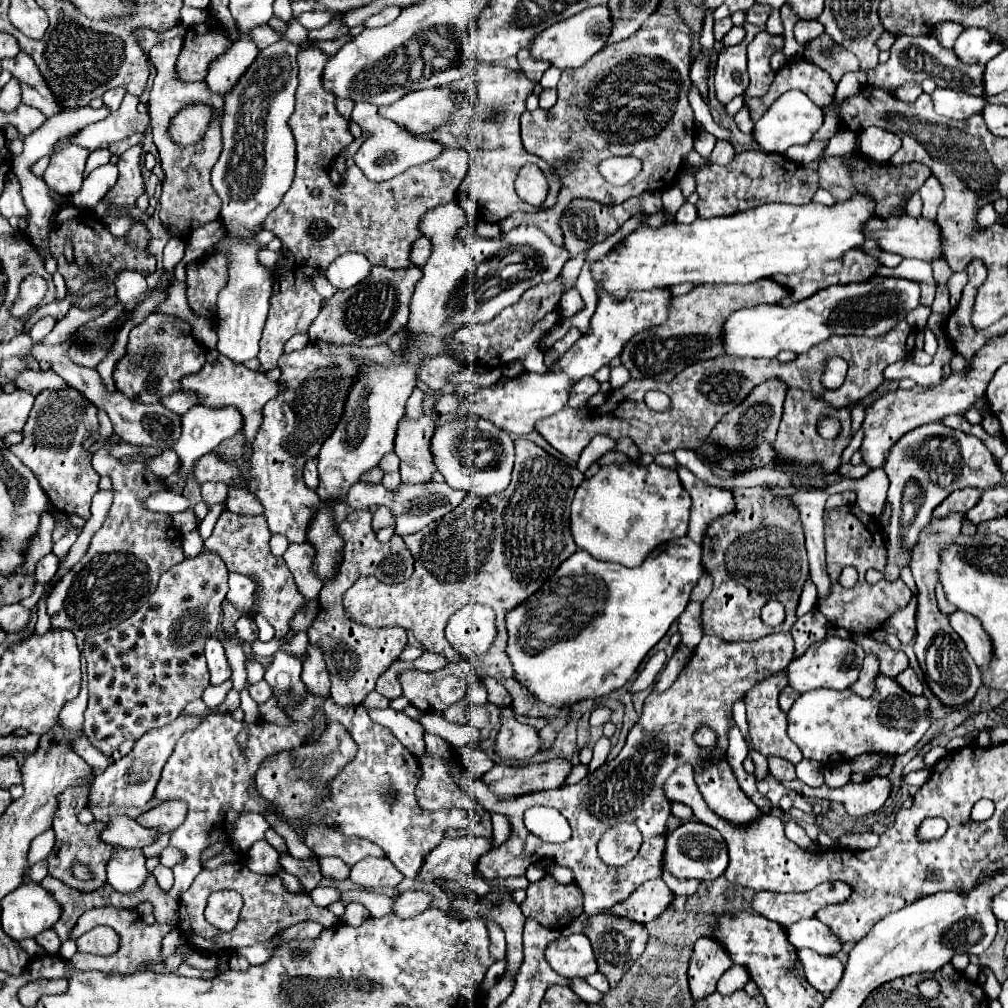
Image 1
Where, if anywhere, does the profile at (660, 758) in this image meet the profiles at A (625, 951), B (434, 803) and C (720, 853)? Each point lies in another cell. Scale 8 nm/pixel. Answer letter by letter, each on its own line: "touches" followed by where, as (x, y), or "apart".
A: touches (592, 914)
B: touches (481, 805)
C: touches (664, 849)

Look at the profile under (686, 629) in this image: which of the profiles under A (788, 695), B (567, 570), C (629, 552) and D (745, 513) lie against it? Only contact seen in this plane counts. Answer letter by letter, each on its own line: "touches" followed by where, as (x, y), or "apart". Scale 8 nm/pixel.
A: apart
B: touches (682, 611)
C: apart
D: touches (701, 619)

